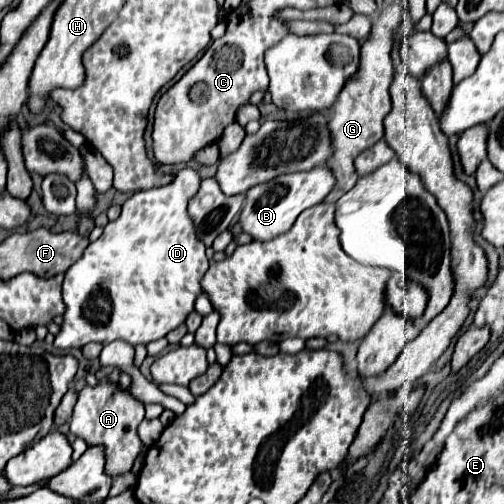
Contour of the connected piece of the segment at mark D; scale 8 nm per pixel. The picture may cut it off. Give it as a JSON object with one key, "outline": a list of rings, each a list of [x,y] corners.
{"outline":[[[194,169],[178,171],[176,179],[160,189],[138,191],[124,205],[122,215],[104,227],[104,233],[92,241],[82,257],[66,271],[62,283],[62,299],[66,305],[64,321],[54,339],[58,349],[82,349],[86,343],[110,343],[124,339],[130,345],[150,343],[166,337],[172,329],[182,325],[194,311],[194,301],[202,293],[200,281],[208,269],[206,247],[196,239],[196,229],[186,213],[186,201],[198,191],[200,177]]]}

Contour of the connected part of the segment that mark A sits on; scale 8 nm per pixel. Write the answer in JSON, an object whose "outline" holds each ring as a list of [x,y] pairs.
{"outline":[[[102,379],[96,387],[84,387],[78,393],[78,403],[74,407],[74,415],[70,419],[70,433],[82,437],[88,447],[102,445],[106,457],[106,475],[118,477],[128,473],[136,461],[144,453],[144,443],[140,441],[136,427],[144,419],[144,405],[136,401],[130,393],[126,393],[120,385],[110,385],[108,379]]]}

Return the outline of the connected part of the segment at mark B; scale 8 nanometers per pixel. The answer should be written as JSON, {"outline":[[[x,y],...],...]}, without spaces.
{"outline":[[[326,167],[288,173],[276,177],[274,181],[268,181],[266,185],[256,185],[244,197],[244,205],[238,213],[238,225],[242,227],[242,233],[252,235],[254,241],[270,241],[288,231],[294,225],[296,217],[304,209],[320,203],[330,193],[332,187],[334,187],[334,175]]]}

